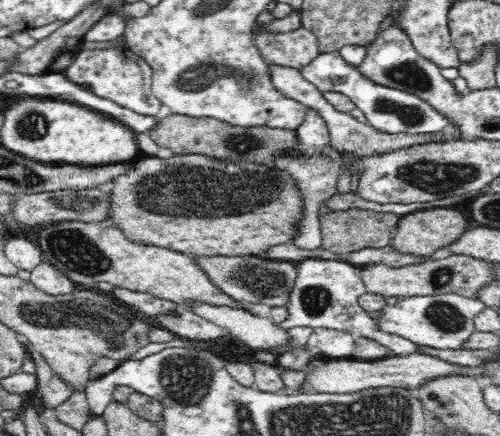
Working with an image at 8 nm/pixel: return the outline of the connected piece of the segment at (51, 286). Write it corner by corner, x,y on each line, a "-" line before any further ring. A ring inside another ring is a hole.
43,261
31,272
30,281
50,296
69,296
78,291
77,284
56,266

